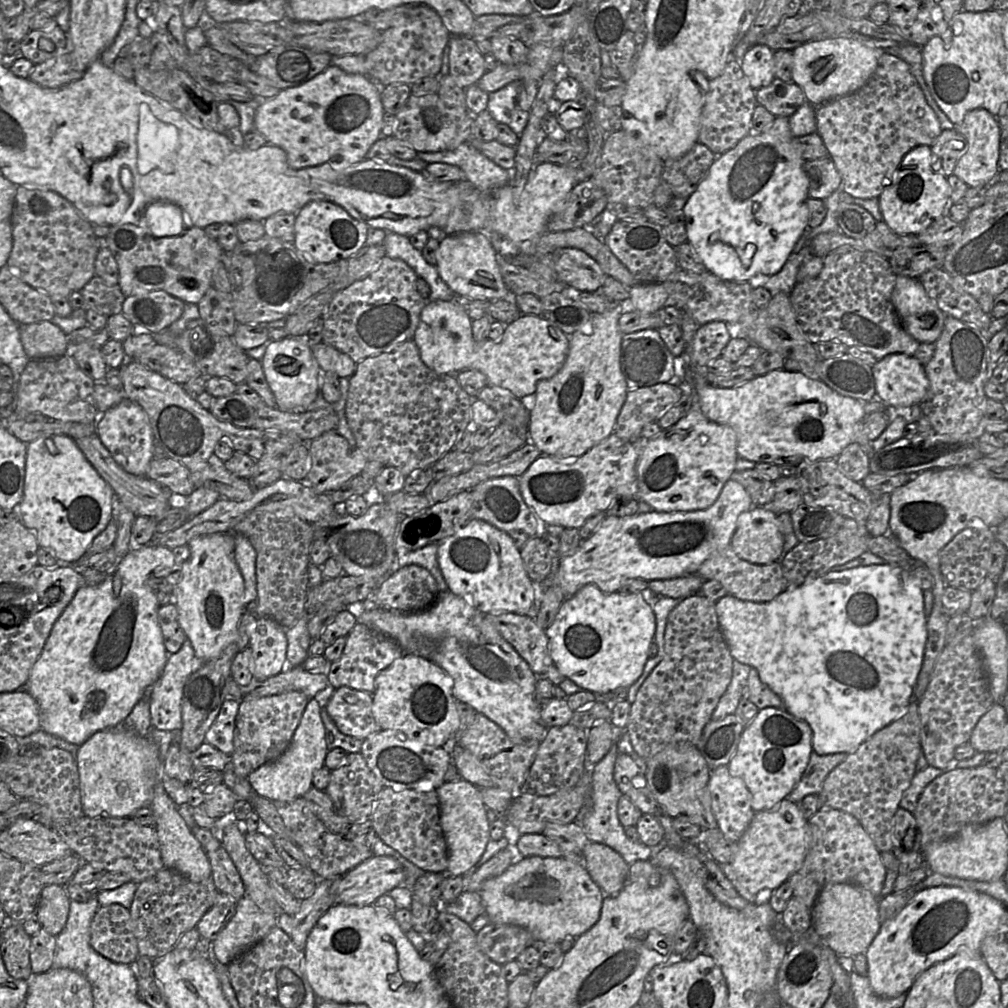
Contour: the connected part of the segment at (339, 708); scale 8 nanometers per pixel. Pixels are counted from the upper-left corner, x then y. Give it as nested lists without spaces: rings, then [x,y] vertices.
[[[342,686],[333,692],[326,711],[340,732],[365,740],[380,730],[372,713],[373,695],[369,692]]]

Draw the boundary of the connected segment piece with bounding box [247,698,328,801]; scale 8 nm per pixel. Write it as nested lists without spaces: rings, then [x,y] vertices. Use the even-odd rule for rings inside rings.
[[[312,698],[285,752],[277,759],[251,772],[247,779],[258,795],[271,801],[288,801],[302,797],[313,786],[313,776],[324,766],[327,752],[321,706],[316,699]]]

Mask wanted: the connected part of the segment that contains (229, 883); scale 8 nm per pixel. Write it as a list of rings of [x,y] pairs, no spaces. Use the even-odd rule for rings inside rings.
[[[223,846],[216,851],[206,852],[211,865],[214,884],[219,892],[240,900],[246,895],[241,876],[230,855]]]

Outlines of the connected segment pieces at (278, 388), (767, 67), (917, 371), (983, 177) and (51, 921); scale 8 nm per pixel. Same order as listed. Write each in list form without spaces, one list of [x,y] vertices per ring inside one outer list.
[[[307,337],[269,341],[261,364],[278,409],[286,412],[308,410],[321,394],[322,370],[312,354]]]
[[[753,44],[740,59],[741,68],[750,86],[756,91],[775,78],[774,52],[765,44]]]
[[[893,353],[872,366],[876,394],[886,406],[911,407],[924,399],[929,380],[914,356]]]
[[[983,108],[973,109],[966,113],[963,121],[955,125],[954,129],[964,136],[965,147],[953,173],[968,187],[988,187],[990,181],[1000,171],[998,159],[1001,129],[996,116]]]
[[[44,885],[35,911],[41,929],[56,937],[66,925],[70,901],[62,885]]]

